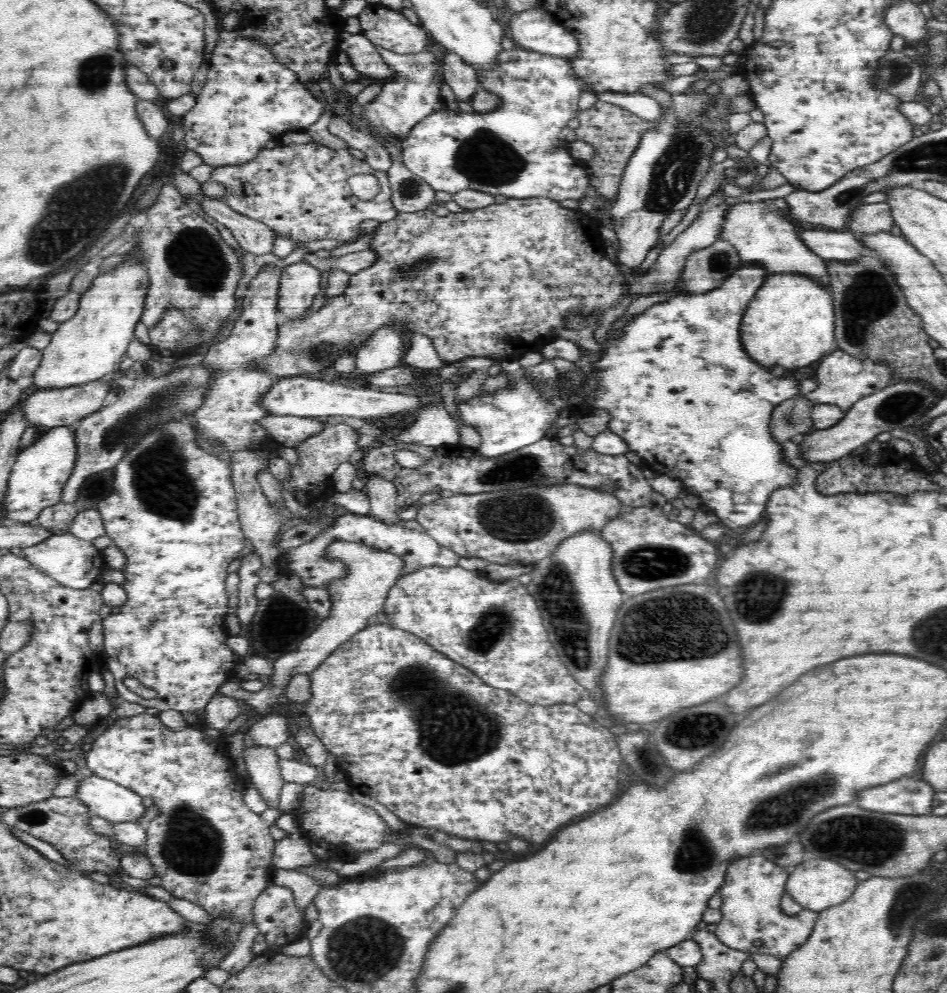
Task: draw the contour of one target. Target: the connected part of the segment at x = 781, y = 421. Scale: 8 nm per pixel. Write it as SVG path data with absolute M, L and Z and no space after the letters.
M800 396L778 404L771 412L772 437L778 443L783 443L796 435L812 432L815 429L812 423L812 409L815 406L814 402Z

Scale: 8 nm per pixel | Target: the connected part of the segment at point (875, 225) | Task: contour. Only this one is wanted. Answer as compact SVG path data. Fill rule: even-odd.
M884 202L862 203L852 212L847 229L855 234L889 231L894 228L894 219L890 215L890 205Z

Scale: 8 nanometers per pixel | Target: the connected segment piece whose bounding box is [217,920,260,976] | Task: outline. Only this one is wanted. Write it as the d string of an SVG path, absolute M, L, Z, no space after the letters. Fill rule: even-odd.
M244 921L233 947L217 964L217 967L229 972L231 976L242 972L256 956L252 953L252 946L254 946L254 940L258 934L260 934L260 929L256 922Z

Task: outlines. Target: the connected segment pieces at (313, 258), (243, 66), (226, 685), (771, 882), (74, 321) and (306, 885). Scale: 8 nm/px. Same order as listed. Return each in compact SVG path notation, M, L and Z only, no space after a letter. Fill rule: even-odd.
M370 249L361 250L360 252L351 252L350 254L345 254L344 256L338 256L334 258L330 256L325 259L320 259L314 252L304 256L304 260L308 263L312 263L312 266L318 267L320 272L326 270L344 270L344 272L352 274L358 274L360 270L366 270L370 268L374 262L376 262L376 255L374 251Z
M223 30L211 54L205 85L197 96L194 108L182 117L185 130L182 146L200 154L205 164L214 167L241 166L254 160L258 152L266 148L266 142L272 140L274 136L302 130L314 124L326 106L332 110L332 106L326 101L315 99L306 85L298 81L298 75L282 61L278 61L276 55L266 45L244 37L236 30L229 32Z
M334 539L326 549L325 555L328 560L339 560L345 564L348 574L343 579L334 579L327 584L327 591L332 601L332 608L328 617L306 637L298 649L293 652L284 653L278 657L274 664L274 673L272 674L271 684L265 686L258 692L248 692L239 686L237 677L224 681L217 688L217 694L231 696L241 702L245 702L252 708L252 713L266 715L270 712L270 706L282 697L290 682L290 679L296 673L310 674L318 668L332 652L335 652L348 642L354 634L360 632L368 622L370 616L380 614L384 611L384 602L390 588L396 584L404 568L404 559L398 555L393 555L388 551L382 551L362 543L353 543L344 540Z
M756 854L750 858L732 860L726 873L726 880L718 890L723 902L719 909L722 920L717 923L714 932L720 942L734 950L748 954L766 954L783 961L808 940L819 913L807 909L795 916L782 913L781 898L789 878L789 869ZM756 940L762 940L763 945L756 947Z
M128 260L118 264L114 270L99 273L84 294L81 295L79 310L69 320L59 323L58 329L52 333L50 344L43 350L41 364L29 380L40 390L64 389L84 385L101 380L103 376L118 370L120 357L124 356L128 344L135 340L135 328L141 320L145 307L145 296L149 287L149 276L141 262Z
M276 869L272 875L272 884L290 888L294 895L296 907L300 911L304 911L310 906L310 902L324 888L324 885L316 879L312 879L310 875L296 872L295 870L278 870Z

